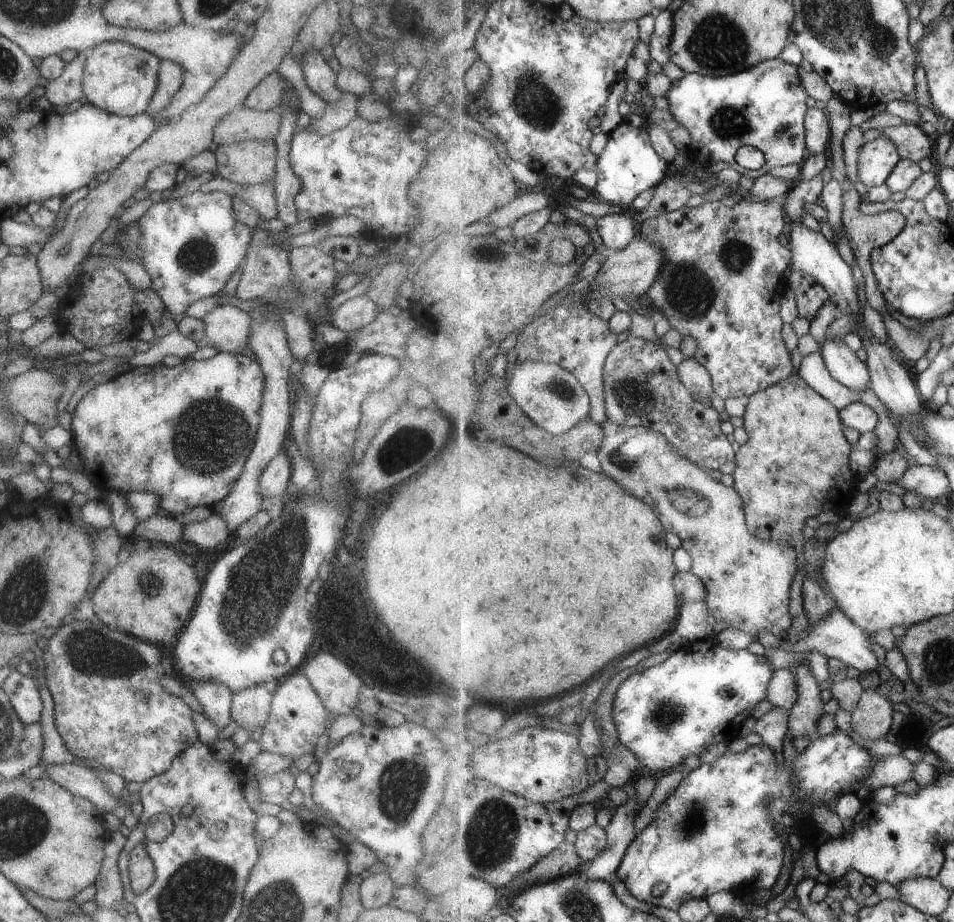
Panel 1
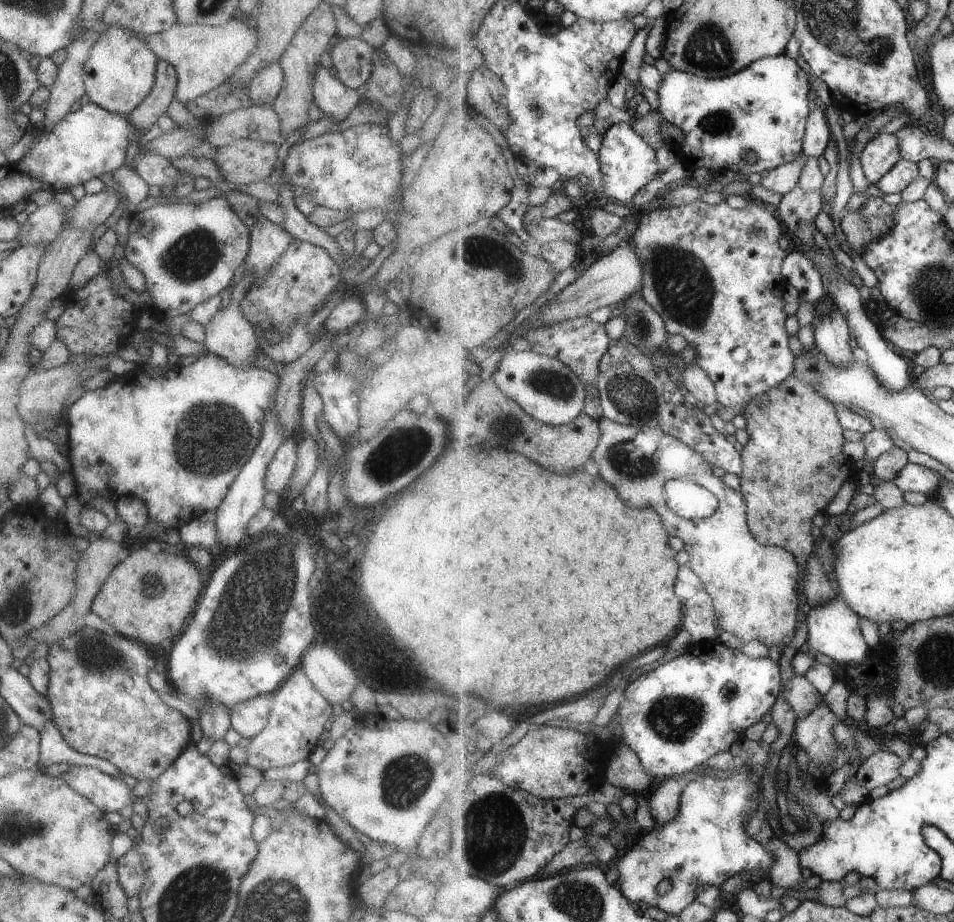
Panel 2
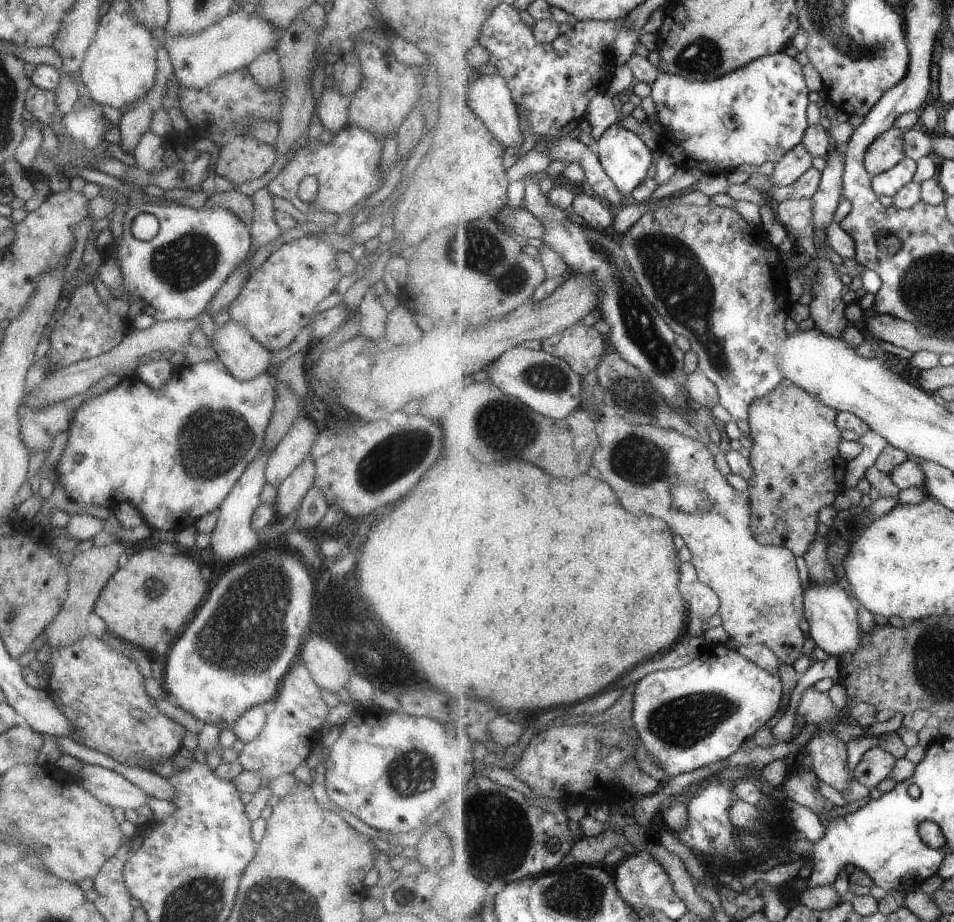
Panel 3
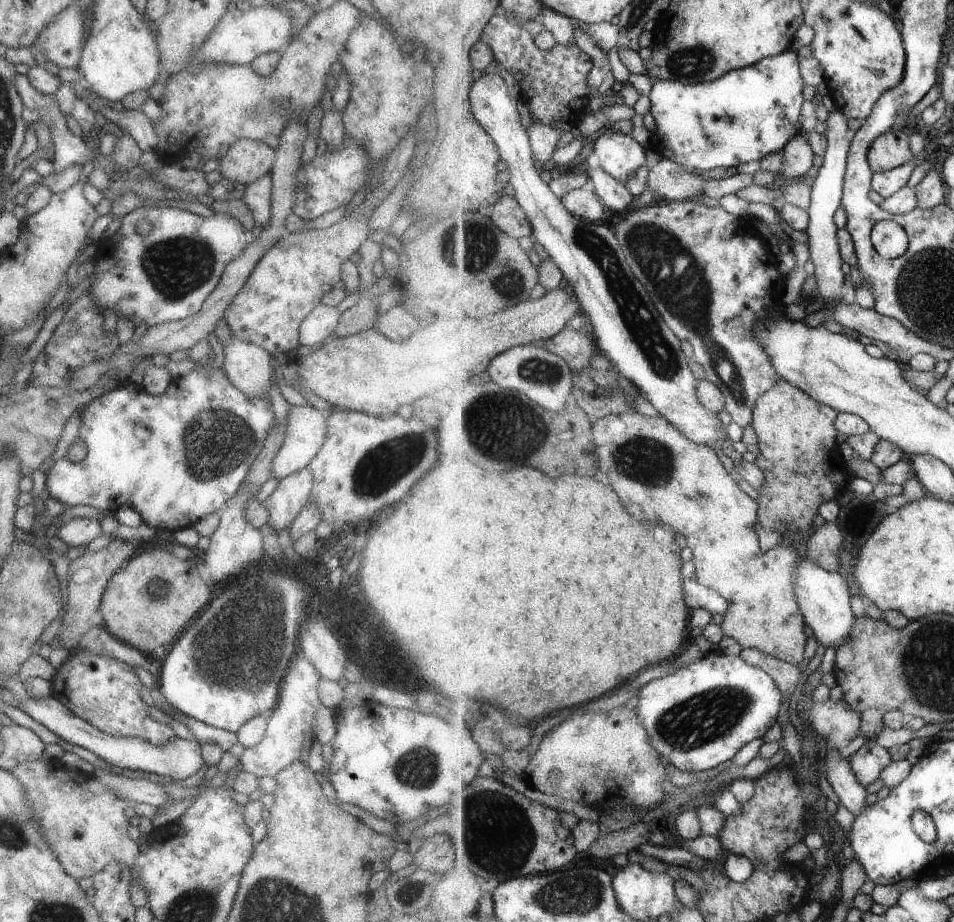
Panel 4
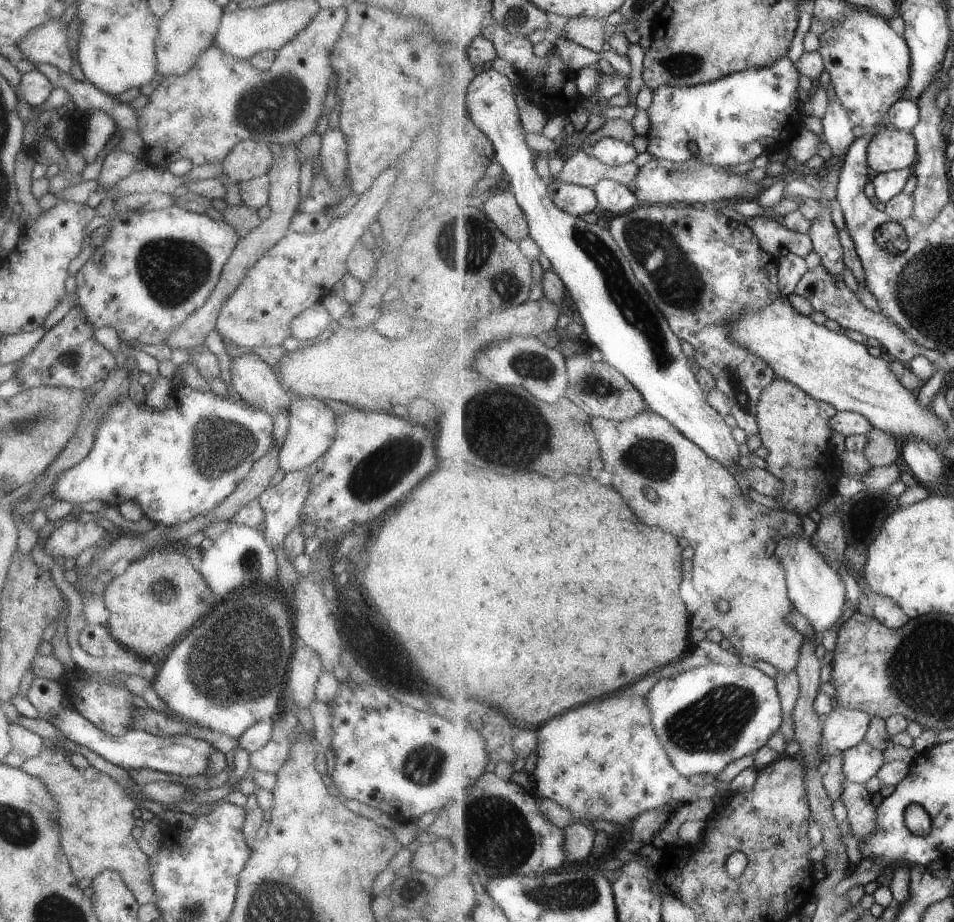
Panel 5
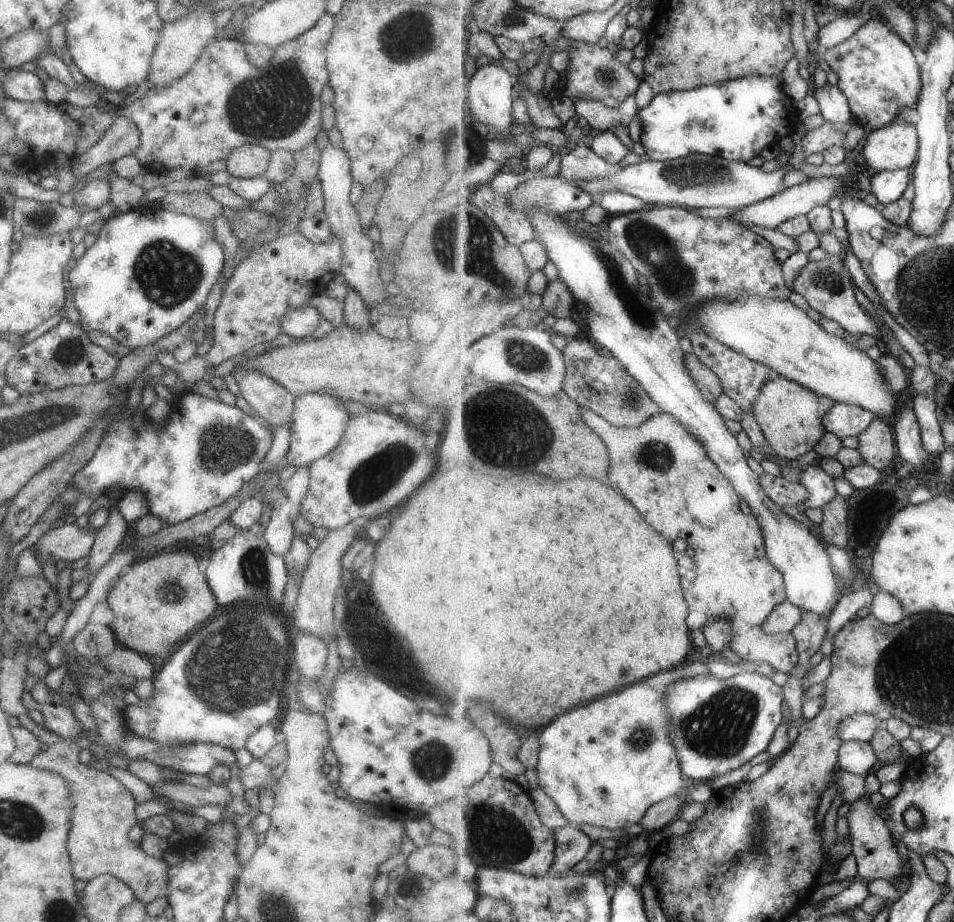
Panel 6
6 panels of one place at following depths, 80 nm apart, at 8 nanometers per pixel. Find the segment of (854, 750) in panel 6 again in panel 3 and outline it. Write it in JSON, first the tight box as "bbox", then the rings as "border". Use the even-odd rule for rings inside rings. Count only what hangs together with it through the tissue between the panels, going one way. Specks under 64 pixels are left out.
{"bbox":[853,747,898,788],"border":[[[873,747],[866,751],[853,770],[854,778],[867,788],[873,788],[890,778],[898,760],[881,747]]]}

